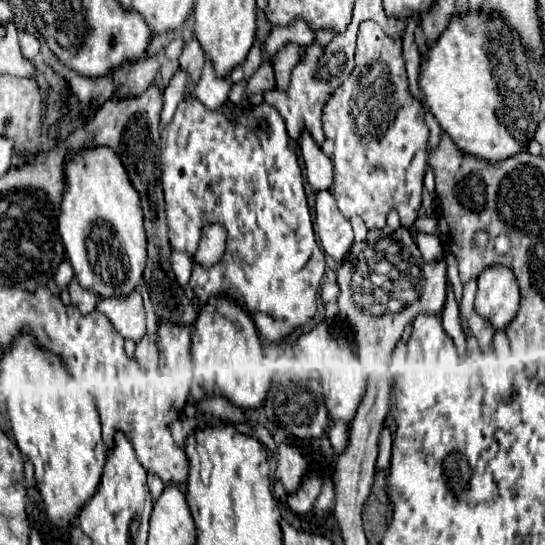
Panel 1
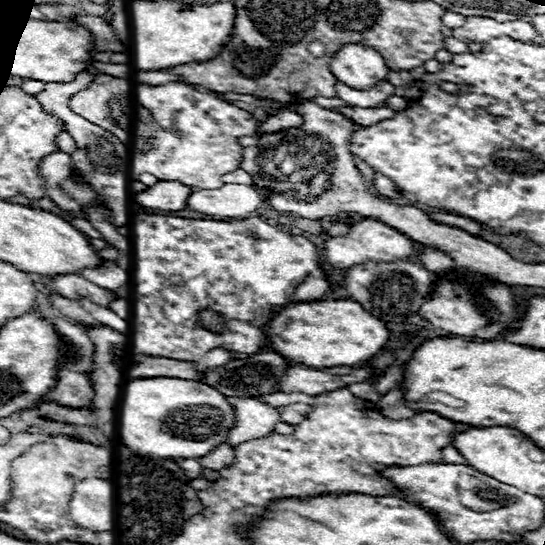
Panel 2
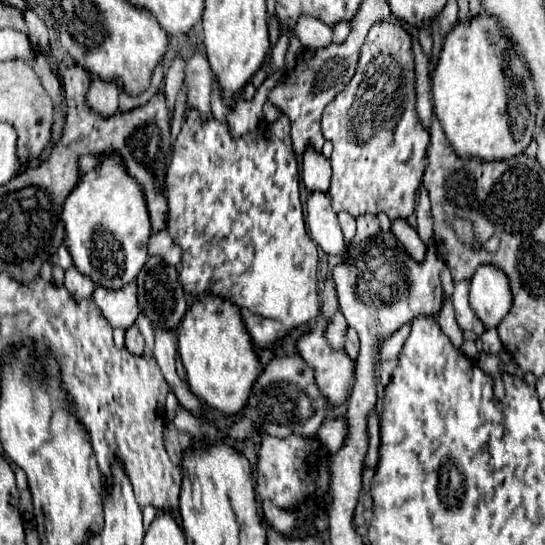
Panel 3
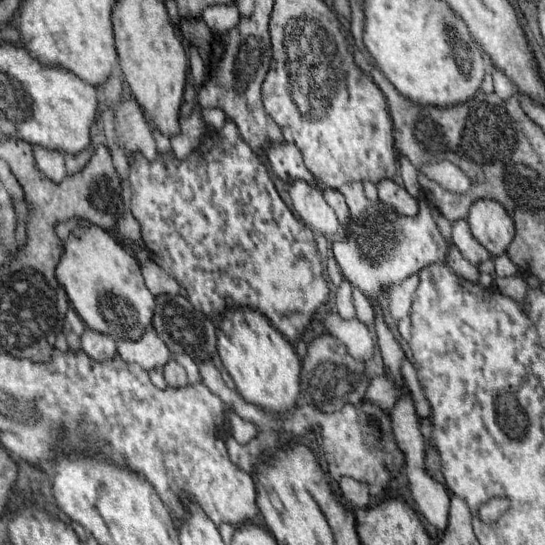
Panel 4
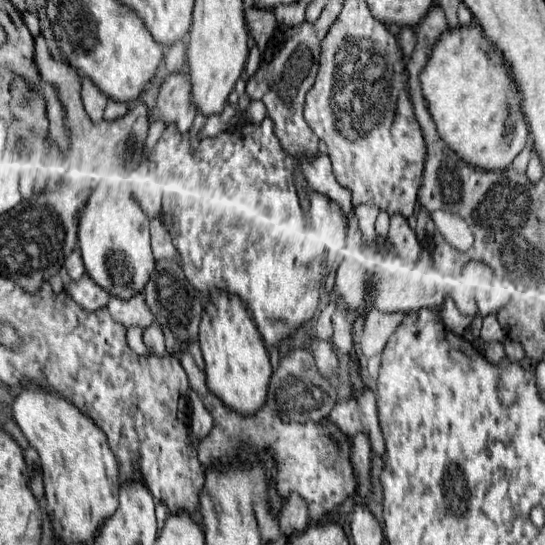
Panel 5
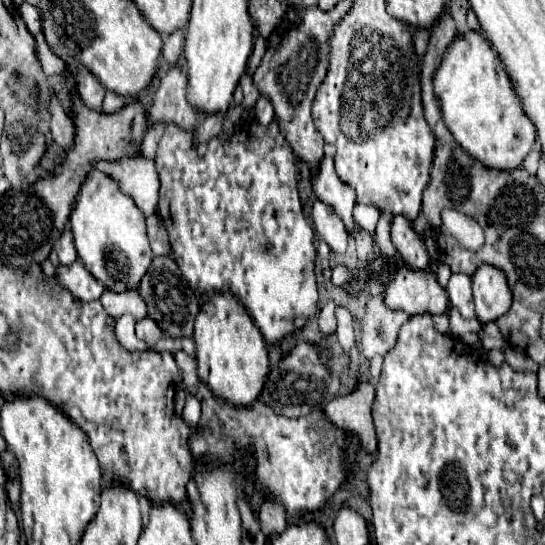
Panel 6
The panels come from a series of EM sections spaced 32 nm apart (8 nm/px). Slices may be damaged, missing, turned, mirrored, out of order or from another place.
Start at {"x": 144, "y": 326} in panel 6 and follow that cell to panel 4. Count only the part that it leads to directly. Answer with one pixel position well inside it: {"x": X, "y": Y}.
{"x": 176, "y": 376}

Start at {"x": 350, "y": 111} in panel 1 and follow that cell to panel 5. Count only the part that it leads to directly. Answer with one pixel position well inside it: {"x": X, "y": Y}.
{"x": 377, "y": 150}

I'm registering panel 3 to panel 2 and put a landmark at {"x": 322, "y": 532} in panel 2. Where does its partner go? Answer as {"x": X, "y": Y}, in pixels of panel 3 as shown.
{"x": 44, "y": 414}

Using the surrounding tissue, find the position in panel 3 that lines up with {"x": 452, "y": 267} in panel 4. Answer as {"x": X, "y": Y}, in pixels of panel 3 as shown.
{"x": 442, "y": 324}

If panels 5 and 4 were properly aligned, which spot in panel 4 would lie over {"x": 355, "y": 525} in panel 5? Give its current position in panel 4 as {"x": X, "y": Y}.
{"x": 415, "y": 493}

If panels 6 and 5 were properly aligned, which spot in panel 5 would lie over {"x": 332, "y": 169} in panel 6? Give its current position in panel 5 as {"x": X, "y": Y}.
{"x": 328, "y": 167}

